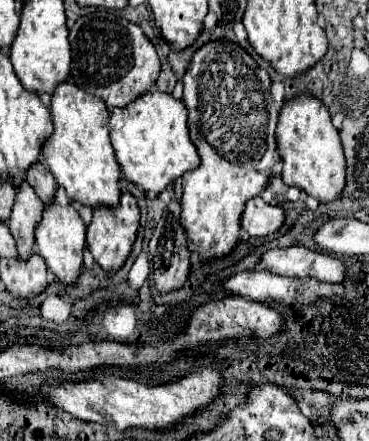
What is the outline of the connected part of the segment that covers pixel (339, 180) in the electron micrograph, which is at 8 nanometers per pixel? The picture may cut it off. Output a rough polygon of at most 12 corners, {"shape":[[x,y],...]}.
{"shape":[[302,94],[280,112],[282,180],[318,202],[346,186],[338,130]]}

